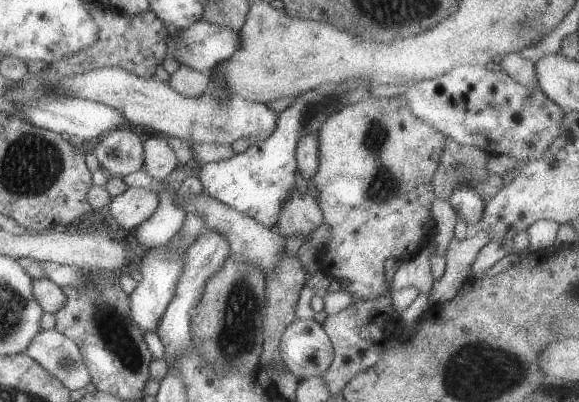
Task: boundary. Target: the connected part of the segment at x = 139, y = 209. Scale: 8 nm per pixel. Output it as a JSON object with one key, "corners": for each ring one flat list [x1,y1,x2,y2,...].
{"corners":[[128,186,125,191,111,199,108,208,120,231,128,235,140,223,149,219,158,205,158,197,154,191]]}

